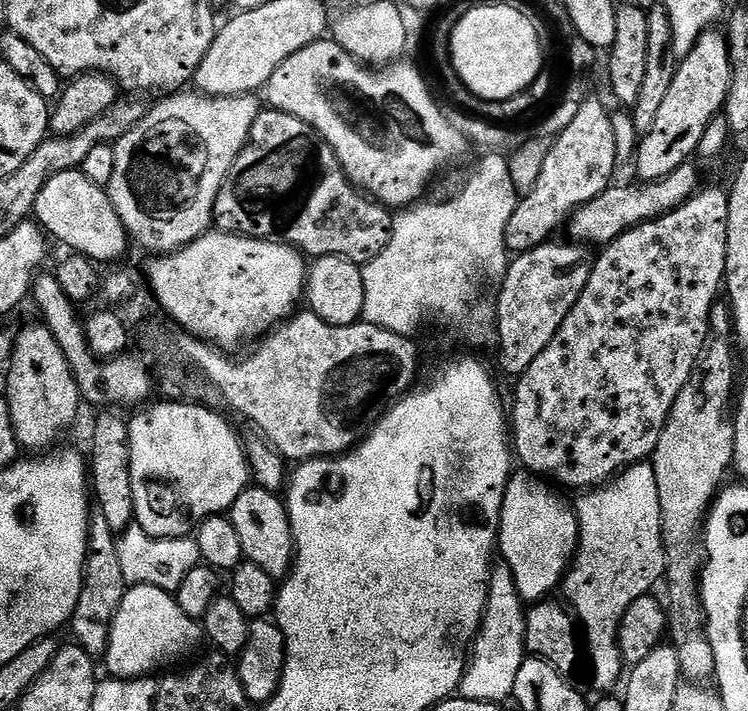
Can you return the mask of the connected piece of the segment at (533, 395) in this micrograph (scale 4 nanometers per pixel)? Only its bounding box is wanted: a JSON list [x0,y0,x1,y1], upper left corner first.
[510,187,728,490]

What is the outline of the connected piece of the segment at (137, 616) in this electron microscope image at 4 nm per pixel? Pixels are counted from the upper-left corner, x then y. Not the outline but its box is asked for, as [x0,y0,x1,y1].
[107,584,202,680]

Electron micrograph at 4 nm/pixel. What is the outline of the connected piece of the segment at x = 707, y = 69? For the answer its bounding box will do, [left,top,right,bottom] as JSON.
[636,30,732,182]

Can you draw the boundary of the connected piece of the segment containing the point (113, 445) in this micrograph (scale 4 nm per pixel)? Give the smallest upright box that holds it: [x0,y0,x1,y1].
[90,410,136,534]

